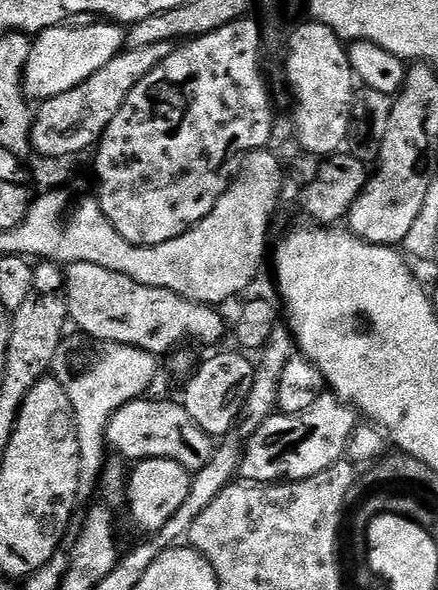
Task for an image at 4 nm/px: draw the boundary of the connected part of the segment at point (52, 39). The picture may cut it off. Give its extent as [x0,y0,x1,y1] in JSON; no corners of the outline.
[24,20,124,104]

